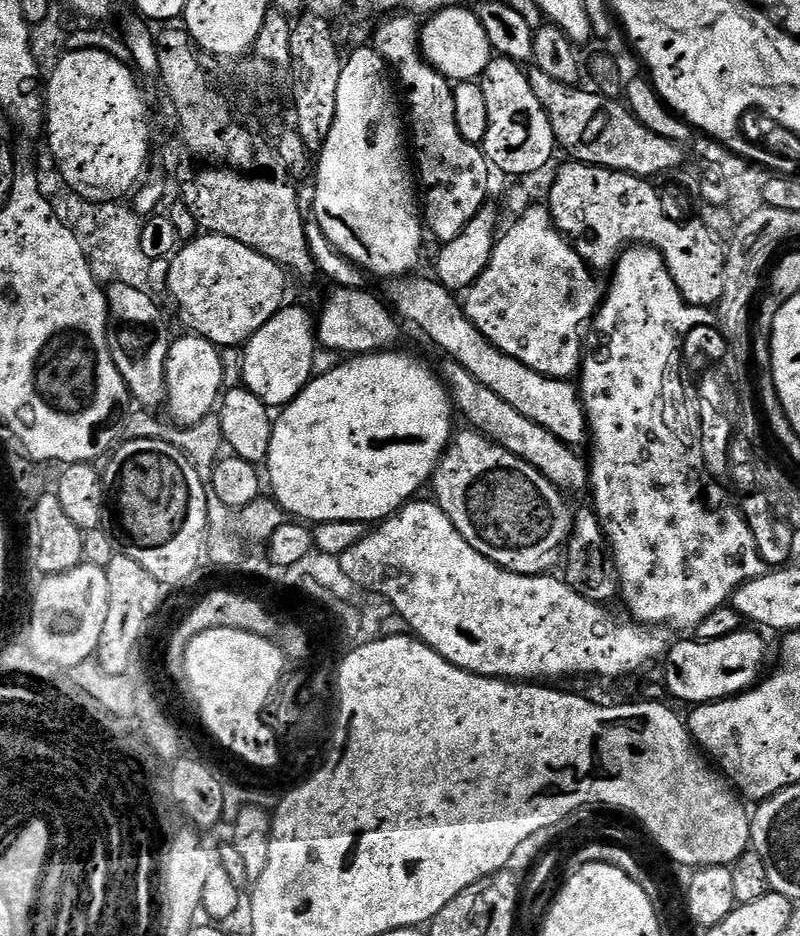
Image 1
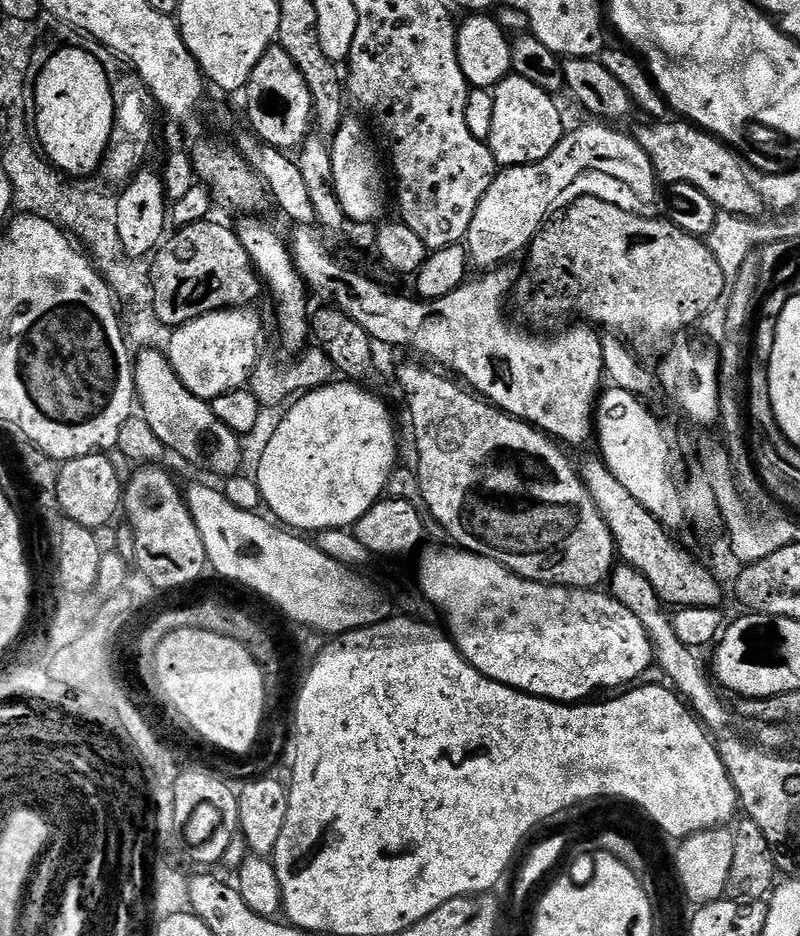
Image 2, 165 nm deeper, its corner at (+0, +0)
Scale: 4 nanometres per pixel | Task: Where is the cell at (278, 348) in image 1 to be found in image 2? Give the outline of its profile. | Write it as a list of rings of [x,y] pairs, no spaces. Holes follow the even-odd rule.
[[[248,214],[234,224],[234,231],[237,238],[242,242],[242,246],[248,252],[248,257],[259,275],[263,277],[272,287],[272,300],[276,303],[276,314],[274,321],[278,329],[278,340],[284,348],[291,354],[301,351],[310,340],[310,307],[308,300],[304,297],[306,285],[304,279],[298,274],[296,264],[292,260],[292,253],[289,245],[267,224],[255,215]],[[268,279],[268,280],[267,280]]]

